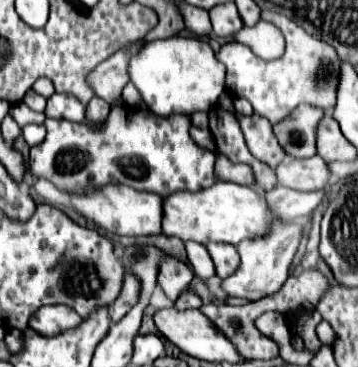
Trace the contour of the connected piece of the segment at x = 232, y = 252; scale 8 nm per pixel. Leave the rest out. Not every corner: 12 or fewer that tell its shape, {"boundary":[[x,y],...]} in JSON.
{"boundary":[[209,243],[217,275],[227,279],[239,267],[239,253],[227,243]]}

